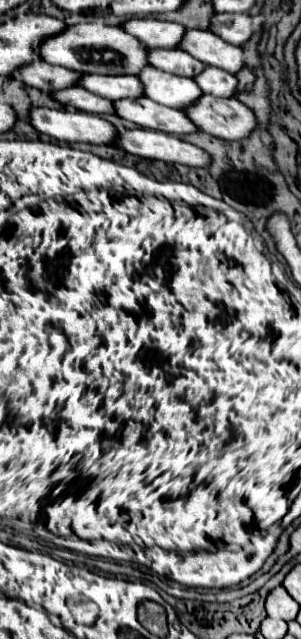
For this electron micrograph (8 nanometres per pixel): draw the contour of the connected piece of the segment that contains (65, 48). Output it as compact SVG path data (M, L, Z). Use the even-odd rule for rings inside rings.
M103 22L89 24L69 24L63 32L45 38L37 46L37 54L43 62L63 66L83 74L137 74L147 66L145 46L129 36L119 26L109 26Z

